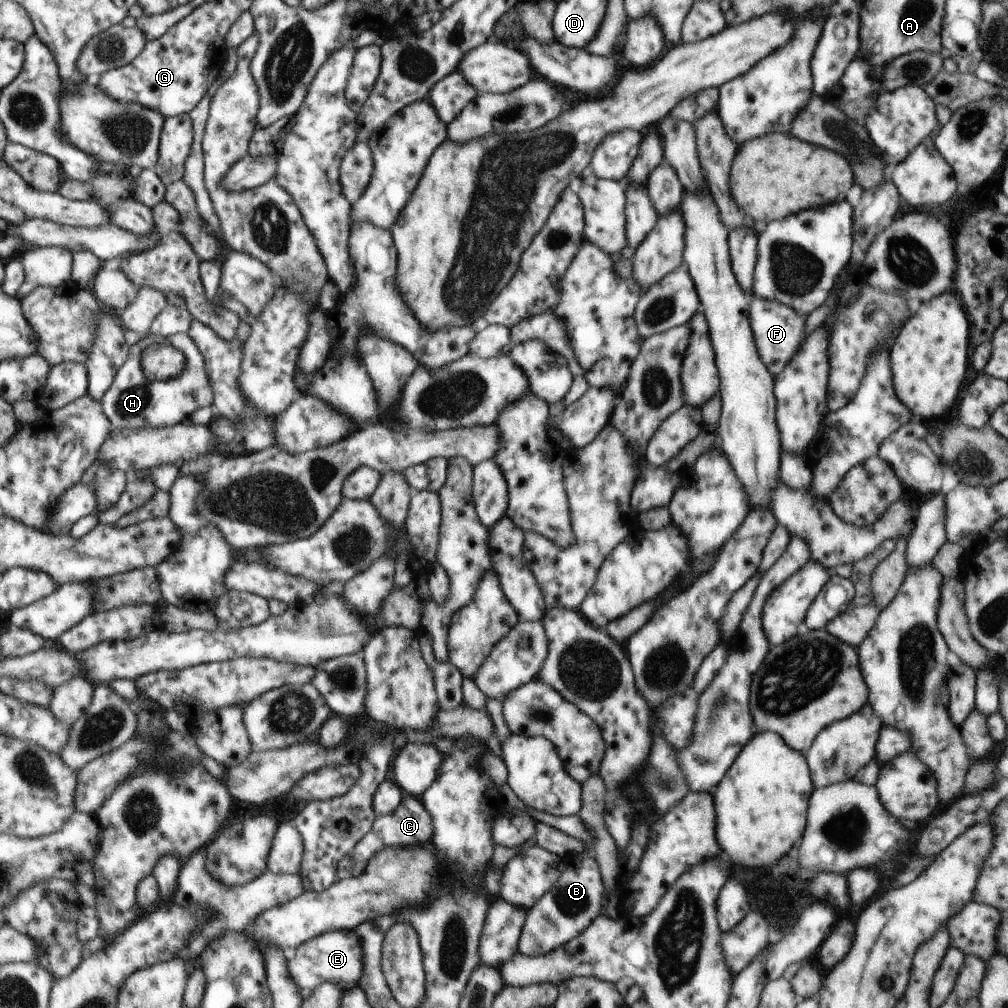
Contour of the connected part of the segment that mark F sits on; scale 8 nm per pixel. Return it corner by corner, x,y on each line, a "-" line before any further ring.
755,297
754,302
750,304
748,318
752,324
754,340
758,346
758,354
770,374
780,374
782,368
792,360
792,356
802,347
804,340
804,316
800,316
794,308
780,304
776,300
764,300

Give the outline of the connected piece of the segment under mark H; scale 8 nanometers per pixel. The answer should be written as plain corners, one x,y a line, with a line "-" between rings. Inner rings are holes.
150,333
129,347
126,362
116,372
114,382
106,390
100,404
102,404
103,412
110,418
114,429
160,429
172,427
189,420
192,413
199,408
212,405
212,400
214,400
214,394
210,390
208,376
206,376
206,370
204,370
204,358
202,358
200,350
198,350
189,334
177,333
173,336
164,337
-
152,344
168,344
168,346
178,348
186,358
184,370
178,376
162,380
162,382
146,380
146,376
142,372
142,366
140,366
140,358
142,358
142,352

